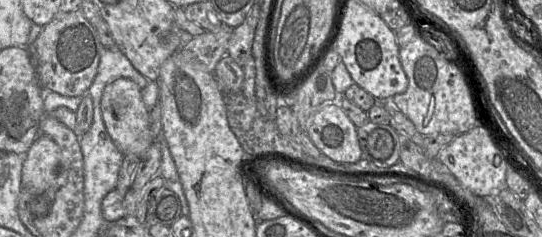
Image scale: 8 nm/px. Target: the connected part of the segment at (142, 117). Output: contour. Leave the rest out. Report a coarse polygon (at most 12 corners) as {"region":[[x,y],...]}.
{"region":[[134,81],[106,85],[101,112],[124,156],[154,142],[149,111]]}

